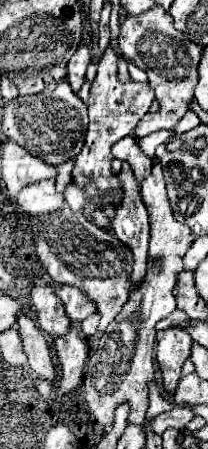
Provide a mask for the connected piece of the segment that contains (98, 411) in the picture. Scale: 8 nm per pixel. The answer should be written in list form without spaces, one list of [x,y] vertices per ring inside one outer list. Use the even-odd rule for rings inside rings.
[[[152,159],[152,169],[142,181],[142,199],[150,217],[150,249],[148,249],[148,269],[146,277],[130,291],[130,299],[112,325],[102,333],[94,355],[86,363],[86,373],[82,379],[84,399],[88,403],[90,413],[102,425],[110,425],[114,419],[114,409],[122,403],[130,403],[130,423],[142,425],[148,409],[148,387],[146,383],[154,379],[154,363],[152,351],[156,343],[156,323],[162,321],[176,309],[174,287],[176,277],[184,269],[182,257],[192,245],[192,235],[188,225],[176,221],[164,185],[164,173],[160,163]],[[126,385],[126,387],[124,387]],[[124,389],[128,389],[128,395]]]

